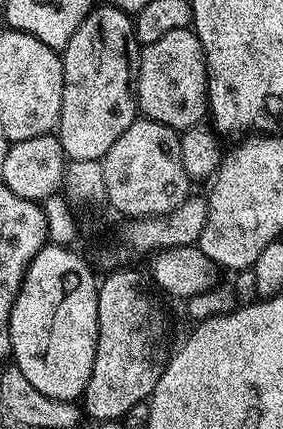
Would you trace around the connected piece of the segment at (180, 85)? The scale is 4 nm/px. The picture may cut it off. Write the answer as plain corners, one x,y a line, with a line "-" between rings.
191,27
173,30
158,42
143,45
134,68
134,87
139,111
147,119
177,130
192,128
209,115
208,71
202,42

